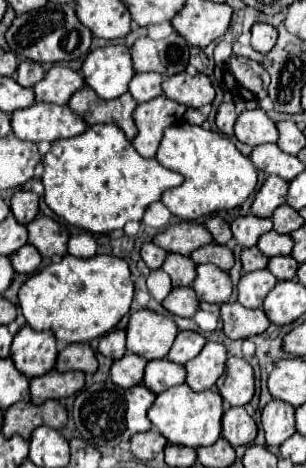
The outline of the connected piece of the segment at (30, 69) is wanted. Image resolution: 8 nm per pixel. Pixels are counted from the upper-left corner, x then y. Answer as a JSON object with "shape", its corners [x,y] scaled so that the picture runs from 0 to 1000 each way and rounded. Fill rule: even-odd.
{"shape":[[[75,130],[56,143],[56,177],[75,186],[108,186],[114,177],[127,177],[147,165],[147,152],[127,135],[108,130]]]}

